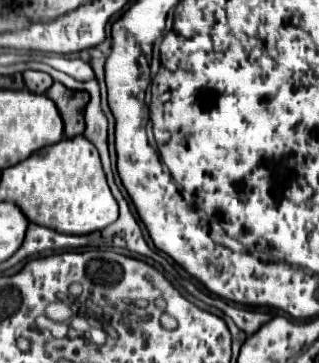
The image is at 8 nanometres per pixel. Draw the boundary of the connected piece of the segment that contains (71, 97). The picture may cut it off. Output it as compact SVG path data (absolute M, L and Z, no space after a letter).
M53 83L47 91L47 97L57 105L59 115L65 125L65 137L81 135L85 129L83 111L87 107L89 95L85 91L71 91L61 83Z

